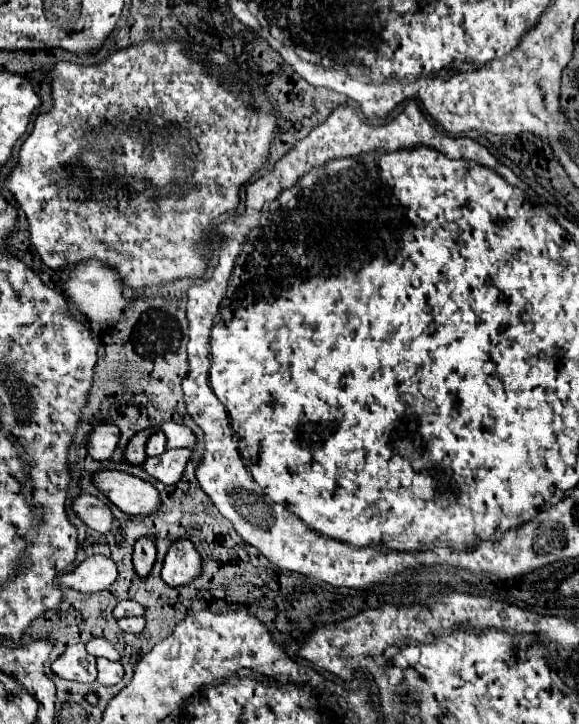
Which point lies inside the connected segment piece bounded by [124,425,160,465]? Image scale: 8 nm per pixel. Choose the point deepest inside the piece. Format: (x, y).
(136, 451)

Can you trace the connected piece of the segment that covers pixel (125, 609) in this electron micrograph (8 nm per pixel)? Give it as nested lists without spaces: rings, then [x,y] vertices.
[[[120,601],[114,607],[114,617],[122,619],[122,617],[136,617],[136,615],[144,615],[144,607],[136,601]]]

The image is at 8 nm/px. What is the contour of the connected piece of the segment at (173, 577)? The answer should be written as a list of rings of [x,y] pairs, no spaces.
[[[188,539],[172,543],[162,567],[164,583],[170,587],[182,587],[200,577],[200,573],[202,573],[202,557],[194,549],[194,545]]]

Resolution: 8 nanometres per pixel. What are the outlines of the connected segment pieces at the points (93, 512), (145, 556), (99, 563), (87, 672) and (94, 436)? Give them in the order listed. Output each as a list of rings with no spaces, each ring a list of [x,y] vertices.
[[[80,495],[74,503],[72,509],[78,513],[78,517],[92,527],[98,533],[108,533],[112,529],[114,523],[114,515],[110,511],[108,505],[104,505],[104,501],[100,501],[94,495]]]
[[[142,537],[134,545],[134,569],[140,579],[146,579],[146,575],[152,571],[156,559],[156,543],[152,537]]]
[[[92,555],[82,561],[72,573],[60,577],[60,583],[66,587],[74,587],[80,593],[94,593],[110,587],[118,577],[118,567],[110,557]]]
[[[80,643],[66,647],[66,651],[50,667],[62,679],[78,683],[92,683],[96,679],[96,659]]]
[[[100,425],[90,433],[88,453],[96,461],[106,461],[118,449],[118,439],[120,439],[120,431],[116,429],[116,425]]]

